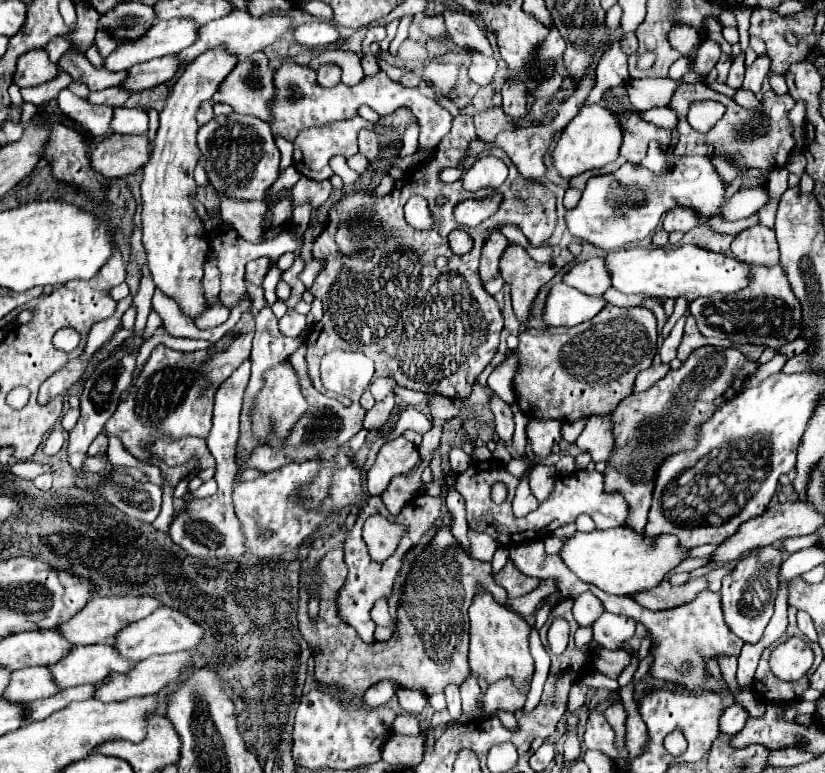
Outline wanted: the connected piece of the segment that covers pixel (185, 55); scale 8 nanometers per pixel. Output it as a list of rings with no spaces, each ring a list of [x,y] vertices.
[[[235,10],[235,12],[231,12],[231,14],[227,14],[227,16],[219,18],[219,20],[213,20],[213,22],[209,22],[209,24],[201,26],[201,28],[197,30],[199,38],[195,40],[195,44],[191,44],[187,50],[181,50],[181,52],[177,54],[177,60],[179,60],[181,64],[189,64],[189,62],[193,62],[199,54],[203,54],[203,52],[207,52],[207,50],[211,50],[211,48],[217,48],[217,46],[225,46],[225,50],[227,50],[229,54],[237,56],[237,58],[245,58],[245,56],[251,56],[253,52],[263,50],[263,48],[267,48],[269,44],[273,44],[273,42],[279,40],[287,30],[289,30],[289,18],[287,18],[287,16],[255,18],[255,16],[247,14],[247,12]]]

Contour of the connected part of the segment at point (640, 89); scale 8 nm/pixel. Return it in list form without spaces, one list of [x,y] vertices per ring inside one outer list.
[[[693,71],[680,80],[670,78],[641,78],[629,80],[626,88],[632,106],[637,110],[649,110],[668,106],[674,91],[681,84],[696,84],[706,81],[708,75],[701,78]]]

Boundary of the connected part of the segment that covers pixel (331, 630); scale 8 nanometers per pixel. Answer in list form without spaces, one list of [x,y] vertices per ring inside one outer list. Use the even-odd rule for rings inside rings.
[[[445,516],[445,526],[435,534],[433,542],[425,548],[425,552],[417,558],[417,564],[413,568],[413,572],[407,576],[407,586],[403,590],[401,596],[401,606],[397,612],[397,634],[389,640],[389,642],[375,642],[375,644],[367,644],[357,636],[355,629],[347,626],[337,612],[337,594],[341,590],[341,586],[347,580],[347,564],[343,562],[343,548],[333,548],[327,550],[327,554],[317,562],[315,570],[319,572],[319,588],[317,588],[317,596],[319,596],[319,616],[313,622],[307,614],[307,602],[309,602],[309,592],[305,590],[303,584],[299,584],[299,612],[297,612],[297,620],[299,620],[299,632],[305,638],[305,642],[309,644],[311,650],[317,650],[313,654],[315,658],[315,680],[325,684],[331,692],[347,692],[353,696],[361,696],[369,686],[381,682],[381,680],[395,680],[399,686],[409,688],[409,690],[419,690],[425,696],[433,696],[443,692],[443,688],[451,682],[461,684],[467,676],[469,676],[469,666],[467,666],[467,648],[469,648],[469,616],[467,610],[475,598],[475,594],[479,592],[479,588],[483,588],[485,592],[489,592],[499,604],[509,606],[513,612],[521,614],[521,616],[533,616],[537,606],[545,600],[546,596],[557,591],[557,587],[553,580],[542,580],[541,584],[527,594],[521,596],[517,600],[507,598],[507,590],[499,584],[495,584],[493,574],[491,574],[491,564],[489,562],[479,562],[473,560],[469,554],[465,554],[463,550],[459,550],[459,544],[455,542],[455,538],[451,536],[451,530],[447,530],[447,522],[449,518]]]

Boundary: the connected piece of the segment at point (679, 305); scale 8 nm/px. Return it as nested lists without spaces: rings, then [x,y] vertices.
[[[676,298],[674,311],[662,329],[662,335],[664,338],[669,336],[675,323],[685,314],[687,310],[688,301],[685,300],[685,298]]]

